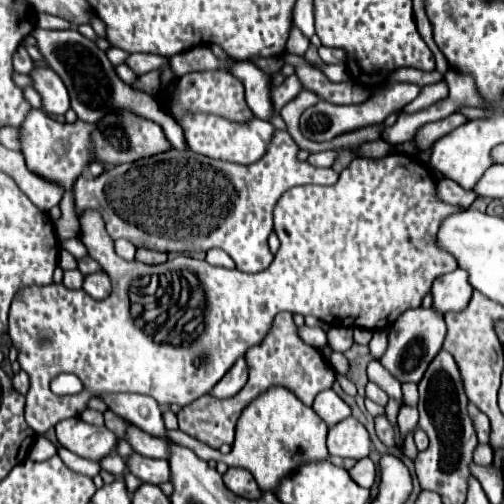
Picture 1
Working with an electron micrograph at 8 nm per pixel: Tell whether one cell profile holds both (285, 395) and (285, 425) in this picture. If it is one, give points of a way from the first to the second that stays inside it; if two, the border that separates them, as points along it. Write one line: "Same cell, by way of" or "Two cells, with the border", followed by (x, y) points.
Same cell, by way of (284, 411)

